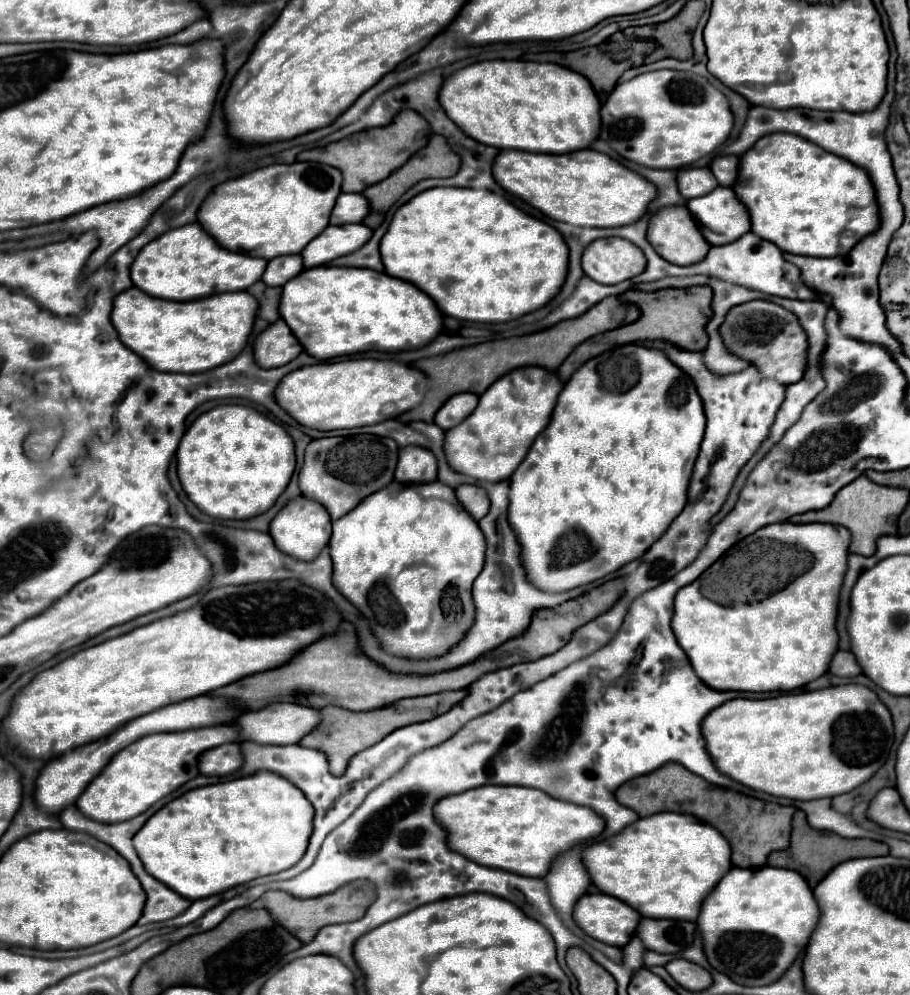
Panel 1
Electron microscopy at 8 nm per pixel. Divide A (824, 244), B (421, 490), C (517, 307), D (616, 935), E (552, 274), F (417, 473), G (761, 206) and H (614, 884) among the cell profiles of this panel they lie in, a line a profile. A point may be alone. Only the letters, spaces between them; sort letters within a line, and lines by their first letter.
A G
B
C E
D
F
H

